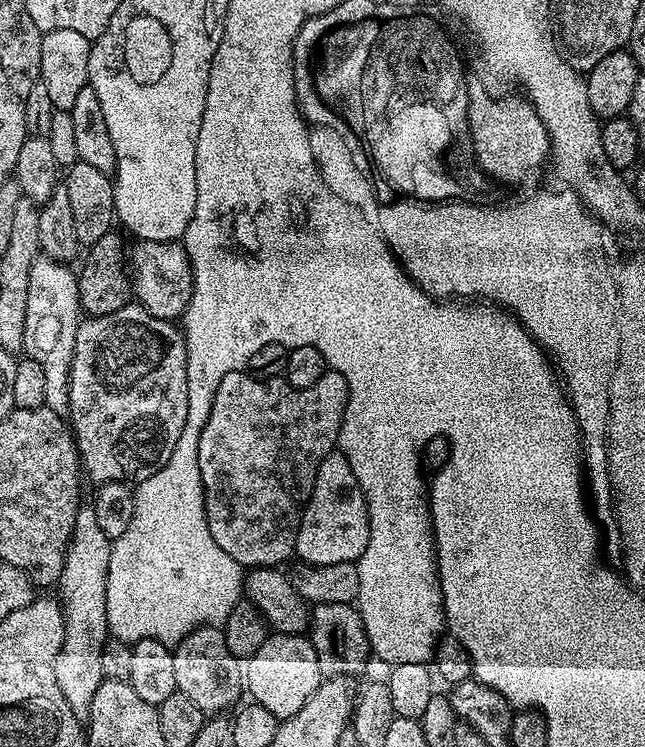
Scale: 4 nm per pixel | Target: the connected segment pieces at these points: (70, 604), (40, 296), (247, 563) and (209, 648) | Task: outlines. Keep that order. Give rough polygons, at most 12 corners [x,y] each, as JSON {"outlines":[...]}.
{"outlines":[[[80,507],[58,581],[64,641],[51,666],[87,721],[105,679],[113,541]],[[43,254],[30,266],[23,355],[44,407],[68,410],[80,281]],[[244,370],[198,438],[210,534],[245,569],[295,553],[346,378]],[[223,631],[175,645],[174,682],[198,710],[224,714],[246,692]]]}

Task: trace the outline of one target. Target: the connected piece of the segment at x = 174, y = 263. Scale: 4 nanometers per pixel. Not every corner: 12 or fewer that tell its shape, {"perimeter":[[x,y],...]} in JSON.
{"perimeter":[[183,243],[133,245],[130,284],[154,318],[183,317],[192,263]]}

